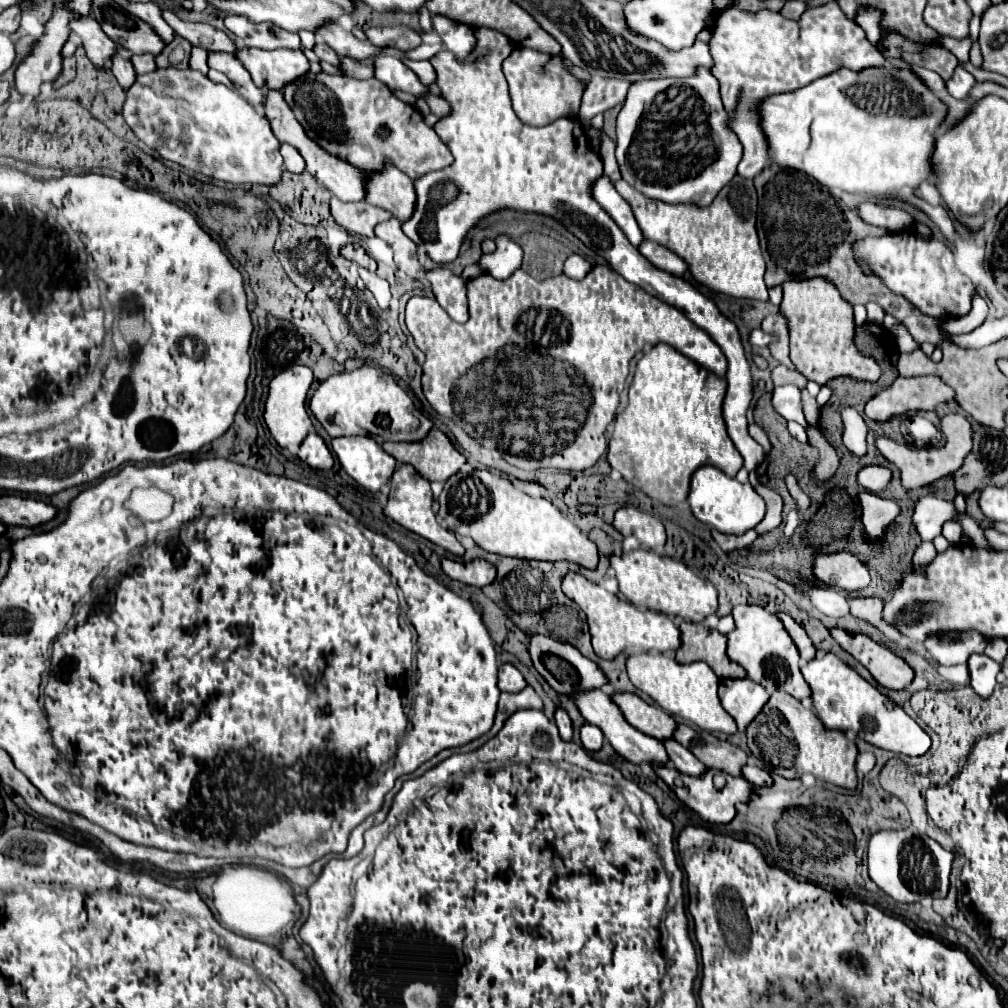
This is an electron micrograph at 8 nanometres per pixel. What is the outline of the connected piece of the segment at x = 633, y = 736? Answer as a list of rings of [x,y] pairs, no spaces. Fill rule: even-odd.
[[[602,690],[578,692],[574,696],[574,700],[576,700],[576,704],[578,704],[578,708],[580,708],[582,716],[584,716],[584,720],[590,722],[590,724],[596,724],[604,732],[604,736],[608,738],[608,742],[612,744],[612,748],[622,758],[626,758],[628,762],[632,762],[632,764],[664,764],[664,766],[670,762],[670,758],[666,754],[666,748],[664,748],[664,742],[660,742],[660,740],[656,740],[652,736],[646,736],[644,732],[640,732],[634,726],[630,726],[626,722],[624,714],[620,712],[618,704],[608,694],[604,694]]]

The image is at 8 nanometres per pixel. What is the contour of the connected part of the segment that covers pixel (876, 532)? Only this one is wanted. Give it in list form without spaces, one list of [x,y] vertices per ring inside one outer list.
[[[863,491],[858,495],[861,507],[861,521],[864,522],[866,534],[872,540],[882,540],[888,524],[898,516],[898,506],[894,501]]]

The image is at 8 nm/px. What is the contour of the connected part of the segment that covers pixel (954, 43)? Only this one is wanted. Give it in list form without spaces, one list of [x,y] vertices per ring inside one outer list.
[[[938,36],[940,40],[940,46],[950,50],[960,62],[966,62],[968,60],[968,52],[972,48],[972,36],[964,38],[964,40],[954,40],[954,38],[948,38],[948,36]]]

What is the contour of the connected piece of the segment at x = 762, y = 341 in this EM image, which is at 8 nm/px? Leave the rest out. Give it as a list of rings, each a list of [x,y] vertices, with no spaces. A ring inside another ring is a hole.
[[[758,328],[758,330],[752,330],[752,332],[750,332],[750,342],[752,342],[754,346],[770,346],[770,344],[776,342],[776,336],[766,334],[766,332],[762,332],[762,330]]]

